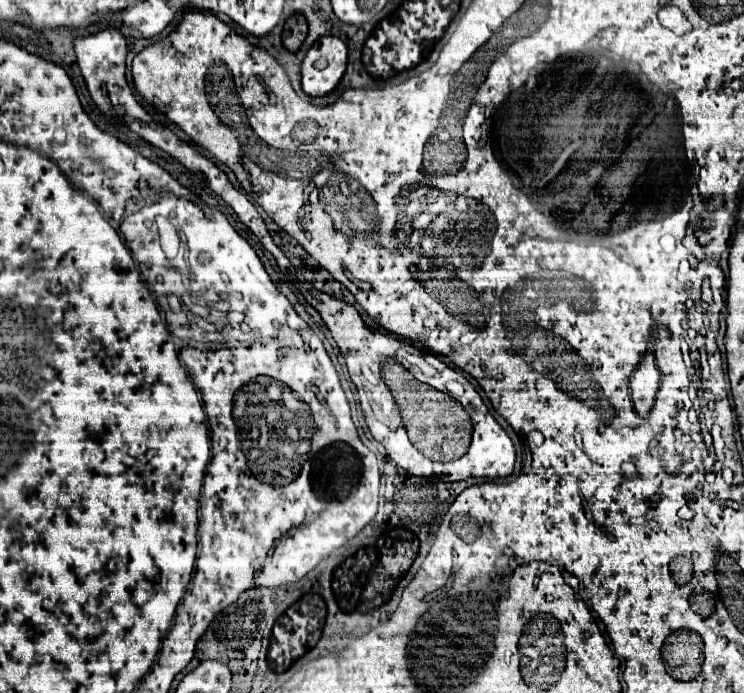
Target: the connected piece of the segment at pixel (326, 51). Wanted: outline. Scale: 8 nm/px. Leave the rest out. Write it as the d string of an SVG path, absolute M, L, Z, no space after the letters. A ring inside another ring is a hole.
M324 36L308 50L302 62L302 90L308 96L328 96L346 72L348 48L336 36Z

